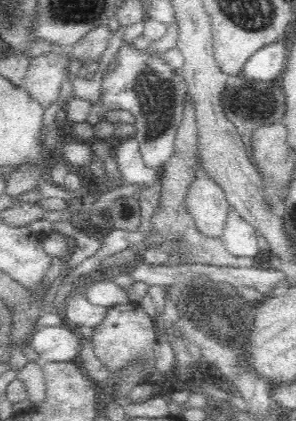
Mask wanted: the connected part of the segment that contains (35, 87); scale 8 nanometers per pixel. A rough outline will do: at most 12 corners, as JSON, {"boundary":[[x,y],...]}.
{"boundary":[[71,48],[31,58],[23,86],[45,110],[59,100]]}

